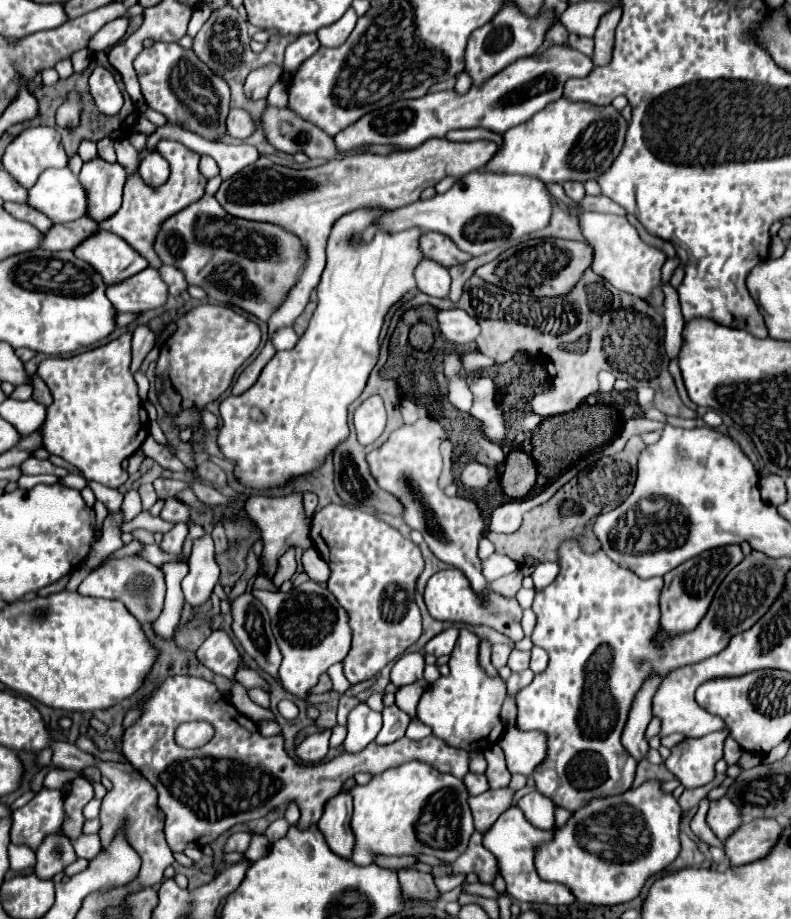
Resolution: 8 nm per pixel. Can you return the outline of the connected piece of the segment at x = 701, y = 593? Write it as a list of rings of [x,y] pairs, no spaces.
[[[726,545],[726,547],[716,547],[710,551],[704,551],[702,555],[684,561],[684,565],[676,567],[674,577],[666,577],[662,595],[660,595],[660,611],[662,611],[662,629],[666,629],[666,639],[676,637],[682,633],[688,633],[696,629],[696,625],[702,621],[704,613],[708,611],[714,593],[726,573],[736,567],[742,561],[742,551],[740,545]]]

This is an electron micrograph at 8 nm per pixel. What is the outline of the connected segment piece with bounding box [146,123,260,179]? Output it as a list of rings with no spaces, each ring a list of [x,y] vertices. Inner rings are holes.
[[[166,123],[166,125],[158,127],[156,133],[152,133],[148,137],[148,149],[146,151],[154,151],[156,145],[160,143],[160,139],[178,141],[178,143],[186,145],[188,149],[192,149],[200,155],[210,155],[218,163],[222,179],[232,177],[234,173],[242,171],[244,167],[256,163],[260,157],[260,153],[252,145],[246,145],[246,143],[224,145],[224,143],[216,143],[216,141],[204,141],[204,137],[200,137],[198,133],[194,135],[188,129],[180,129],[180,125],[176,125],[176,123]]]

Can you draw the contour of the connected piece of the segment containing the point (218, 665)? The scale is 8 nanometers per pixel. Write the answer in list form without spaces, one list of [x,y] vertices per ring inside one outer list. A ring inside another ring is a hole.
[[[212,631],[212,635],[196,651],[196,659],[200,665],[210,667],[214,673],[228,679],[234,679],[242,665],[248,667],[224,631]]]

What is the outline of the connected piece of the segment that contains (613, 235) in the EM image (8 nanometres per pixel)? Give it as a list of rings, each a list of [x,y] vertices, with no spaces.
[[[582,213],[578,221],[586,243],[594,249],[594,261],[592,261],[594,273],[610,281],[616,289],[628,291],[642,299],[646,299],[650,291],[660,285],[660,269],[666,261],[666,255],[646,245],[638,237],[638,231],[626,221],[626,217],[608,213]]]

